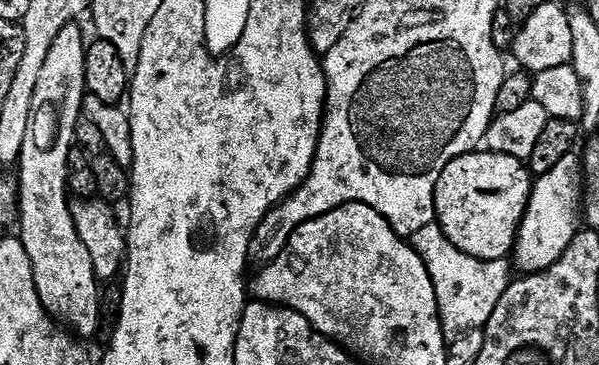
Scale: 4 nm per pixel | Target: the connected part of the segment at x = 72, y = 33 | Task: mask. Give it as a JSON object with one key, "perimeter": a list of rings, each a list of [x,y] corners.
{"perimeter":[[[76,24],[65,26],[53,41],[48,57],[44,60],[43,71],[40,72],[39,83],[36,84],[33,101],[33,116],[28,124],[28,136],[24,136],[24,148],[16,163],[18,180],[16,179],[16,214],[22,217],[20,237],[24,244],[24,252],[28,252],[28,260],[32,264],[32,276],[36,280],[36,292],[44,304],[46,313],[57,320],[63,327],[69,328],[79,339],[87,340],[98,330],[98,317],[102,310],[98,307],[98,287],[100,281],[93,270],[92,257],[80,240],[73,214],[70,211],[71,196],[66,195],[70,186],[72,171],[70,168],[70,152],[75,149],[78,124],[81,121],[85,105],[87,39]]]}

